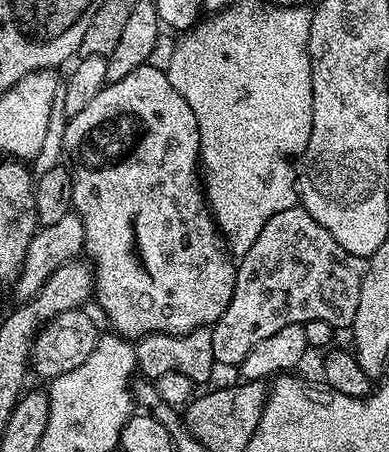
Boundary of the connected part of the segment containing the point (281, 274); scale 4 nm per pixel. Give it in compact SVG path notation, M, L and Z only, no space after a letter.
M299 204L287 208L283 212L275 212L267 224L263 224L263 232L259 232L255 244L246 254L240 255L236 263L237 279L235 292L231 292L231 304L227 304L227 312L219 316L219 320L211 327L211 352L213 361L218 367L240 367L241 361L259 344L267 340L279 328L287 328L287 324L302 325L307 321L325 320L334 328L352 327L355 320L355 308L359 308L359 288L363 288L366 259L355 256L319 224Z

